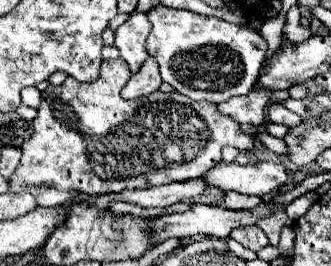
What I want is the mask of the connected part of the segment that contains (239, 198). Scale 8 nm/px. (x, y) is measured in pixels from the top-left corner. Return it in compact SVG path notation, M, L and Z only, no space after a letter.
M230 191L224 195L224 207L232 209L232 211L242 211L242 209L252 209L260 205L260 197L256 195L242 195L236 191Z

